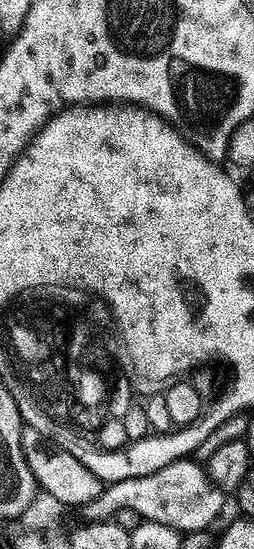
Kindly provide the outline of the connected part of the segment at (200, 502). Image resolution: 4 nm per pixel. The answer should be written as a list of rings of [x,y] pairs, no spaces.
[[[190,457],[169,464],[149,476],[137,476],[137,479],[133,511],[139,514],[140,519],[167,525],[178,532],[207,530],[210,522],[223,510],[223,491],[215,487],[206,469]]]

